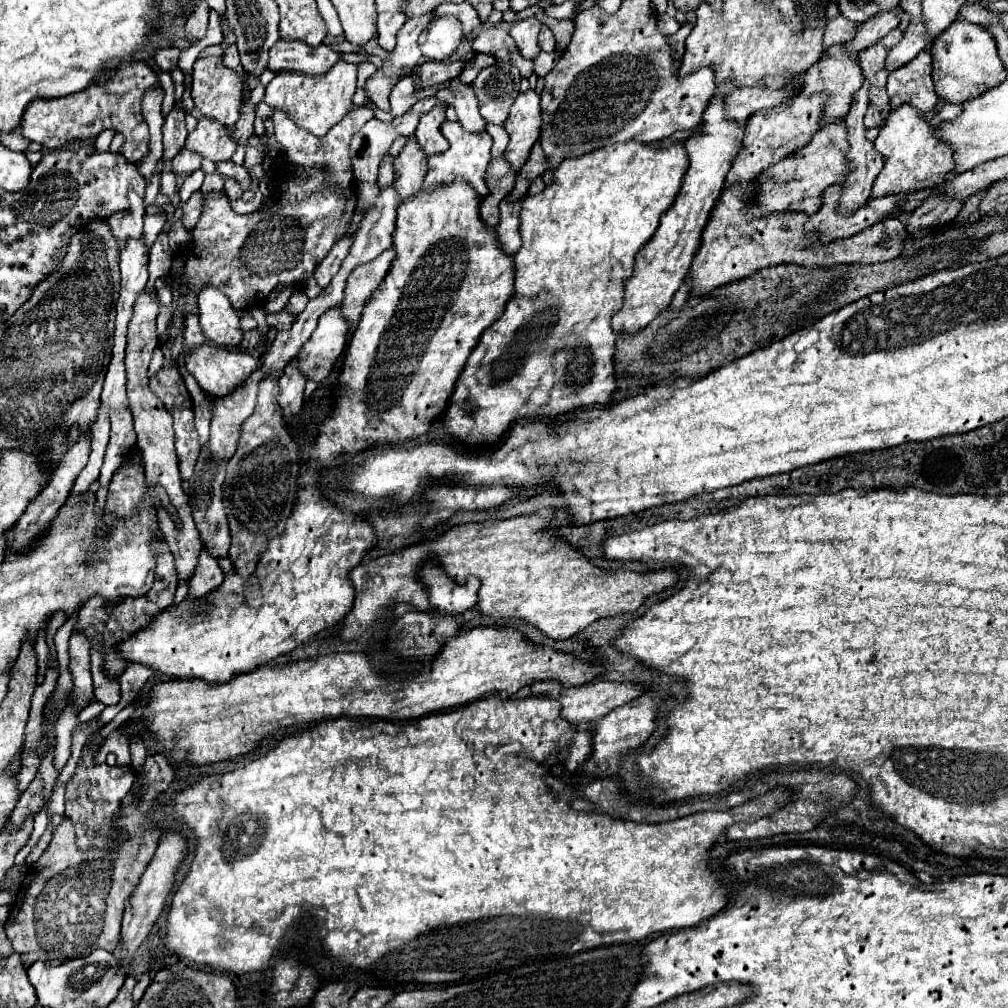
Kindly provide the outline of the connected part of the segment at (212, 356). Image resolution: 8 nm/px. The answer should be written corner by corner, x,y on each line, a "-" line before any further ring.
203,343
185,353
185,367
201,389
223,397
259,367
259,359
237,349

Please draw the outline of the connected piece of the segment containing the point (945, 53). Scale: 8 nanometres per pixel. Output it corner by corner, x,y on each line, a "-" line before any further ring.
953,21
949,29
945,29
931,47
933,55
933,81
935,91
941,99
949,103
965,103
971,97
985,93
991,87
997,87
1007,79
1007,71
997,57
997,43
989,29
969,23
969,21

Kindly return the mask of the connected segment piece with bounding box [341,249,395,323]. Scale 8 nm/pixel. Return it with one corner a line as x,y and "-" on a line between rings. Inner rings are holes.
387,249
381,255
377,255
373,261
363,263
361,267
353,269
353,273
347,279
345,299
341,303
345,319
349,319
351,323
359,321
361,311
363,311
367,299
373,295
373,291
385,279
385,275
387,275
393,259
395,259
395,251

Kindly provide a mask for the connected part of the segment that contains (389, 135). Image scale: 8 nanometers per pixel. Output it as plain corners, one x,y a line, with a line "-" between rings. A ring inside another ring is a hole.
429,97
429,99
423,99
423,101
417,101
407,113
395,117
391,123
383,123
383,121
377,121
377,119
371,119
365,123
365,127
355,133
353,141
351,141
351,163
353,163
353,173
355,173
355,179
357,181
356,191
357,200
359,203
363,203
365,207
357,209
357,213
353,215
351,219
351,225
359,225
361,219
367,215
367,211
373,207
373,203
377,201
377,195
379,195
379,185
377,185
377,169
379,169
379,163
381,163
381,157
389,151
391,143
403,135
403,137
409,137
413,135
417,123
419,123
419,117
421,113
427,113
433,105
437,105
439,101
435,97

